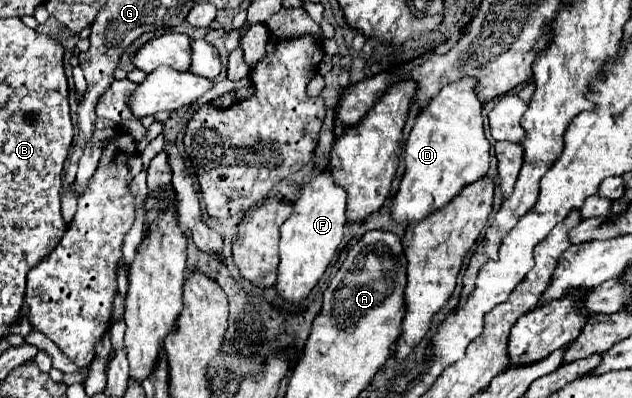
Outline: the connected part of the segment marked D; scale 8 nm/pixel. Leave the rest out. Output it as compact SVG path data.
M459 78L457 82L447 84L441 88L441 92L419 112L413 130L409 132L407 146L405 146L405 176L399 184L399 190L393 198L393 220L401 224L411 224L423 220L429 212L439 210L447 206L463 186L479 180L489 170L489 158L487 158L487 146L489 140L485 138L483 130L483 104L477 98L475 92L475 78Z

